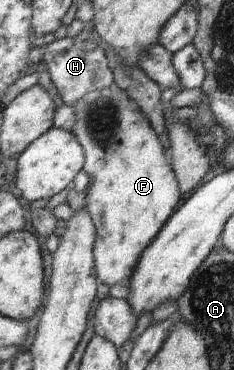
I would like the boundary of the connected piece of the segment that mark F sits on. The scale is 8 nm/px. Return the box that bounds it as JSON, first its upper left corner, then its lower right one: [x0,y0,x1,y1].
[72,82,186,287]

